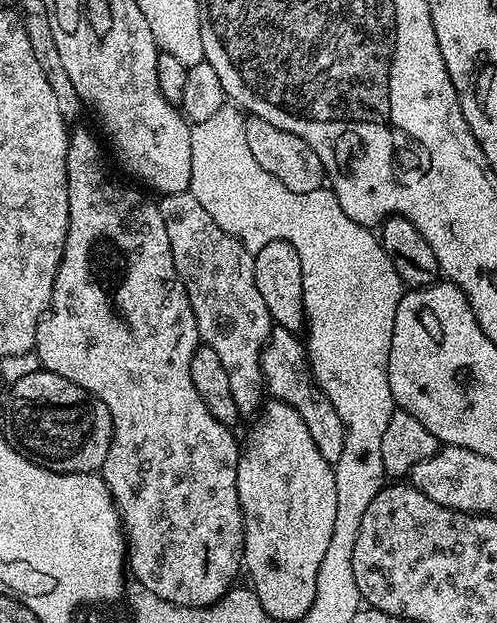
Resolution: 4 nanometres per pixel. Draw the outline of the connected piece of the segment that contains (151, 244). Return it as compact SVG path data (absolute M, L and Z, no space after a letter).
M87 130L70 131L67 140L67 183L69 184L69 228L67 229L67 243L63 249L63 259L59 265L59 271L55 277L55 287L53 288L53 296L51 297L51 308L49 313L40 322L37 328L37 336L35 337L34 354L39 357L40 367L49 372L53 372L57 376L65 376L65 380L73 380L73 384L81 384L81 388L85 388L93 396L97 396L109 408L111 413L111 447L109 448L109 456L105 456L105 464L103 465L101 476L105 480L105 484L109 488L109 492L115 501L115 507L119 510L119 516L123 519L123 529L127 540L127 561L129 563L129 570L133 573L134 581L145 584L145 588L149 588L149 592L154 592L161 600L169 600L169 604L177 604L178 606L212 606L213 603L219 601L228 590L232 589L235 577L238 576L239 570L241 574L241 567L243 566L243 513L239 510L239 497L237 496L237 464L239 463L239 456L241 453L240 443L235 443L235 438L231 435L232 431L228 427L222 426L217 419L209 412L209 408L205 408L205 400L201 400L201 396L197 392L197 388L193 388L193 376L189 376L189 366L193 360L193 352L201 345L199 337L199 329L197 328L197 320L193 316L193 308L189 304L189 296L185 292L185 284L181 280L181 276L177 272L177 268L173 264L173 252L169 248L169 232L165 232L165 220L161 220L161 212L159 211L158 201L154 197L148 196L142 189L134 190L131 186L122 186L113 175L107 171L107 166L103 163L103 150L99 147L99 142Z

